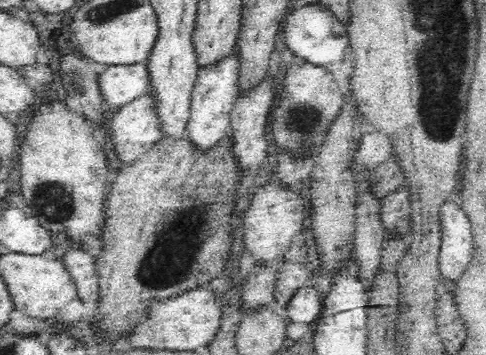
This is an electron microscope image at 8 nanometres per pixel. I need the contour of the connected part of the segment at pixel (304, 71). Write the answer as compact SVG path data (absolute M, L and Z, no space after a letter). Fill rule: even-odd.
M308 62L288 67L278 105L271 111L269 119L272 124L269 131L279 150L276 176L284 184L299 186L301 181L311 178L318 147L340 111L342 97L334 75L326 71L325 67Z

